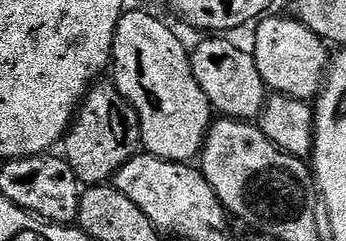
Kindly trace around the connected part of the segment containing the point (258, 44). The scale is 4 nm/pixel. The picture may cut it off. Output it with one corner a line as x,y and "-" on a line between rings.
265,16
255,26
256,42
250,45
252,58
256,60
265,86
272,93
281,93
299,101
311,102
320,96
320,91
324,87
326,74
330,68
329,46
301,21
291,16
288,16
289,18
272,16

